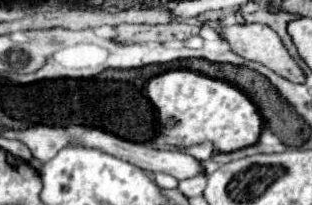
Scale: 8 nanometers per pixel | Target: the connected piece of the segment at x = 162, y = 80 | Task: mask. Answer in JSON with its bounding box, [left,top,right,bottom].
[147,69,261,153]

